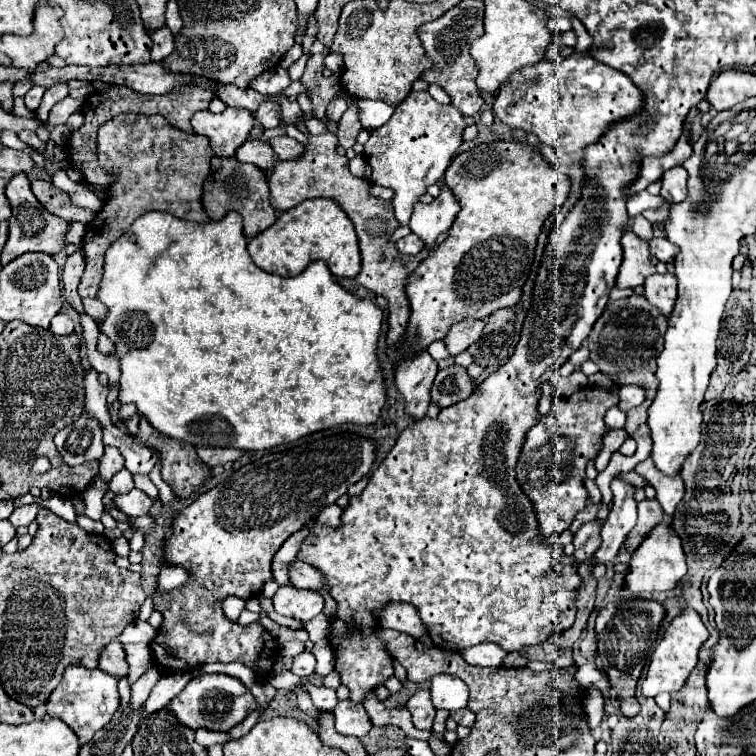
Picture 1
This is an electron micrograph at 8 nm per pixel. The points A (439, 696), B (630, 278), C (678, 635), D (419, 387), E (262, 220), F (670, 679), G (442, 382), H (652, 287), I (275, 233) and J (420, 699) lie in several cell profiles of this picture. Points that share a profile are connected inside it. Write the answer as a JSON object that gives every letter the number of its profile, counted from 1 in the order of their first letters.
{"A":1,"B":2,"C":3,"D":4,"E":5,"F":3,"G":6,"H":7,"I":8,"J":9}

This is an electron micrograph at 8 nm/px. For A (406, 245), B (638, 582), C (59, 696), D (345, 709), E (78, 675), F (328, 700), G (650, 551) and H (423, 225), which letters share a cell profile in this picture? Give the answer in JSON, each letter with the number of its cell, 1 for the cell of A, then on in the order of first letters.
{"A":1,"B":2,"C":3,"D":4,"E":3,"F":5,"G":2,"H":6}

